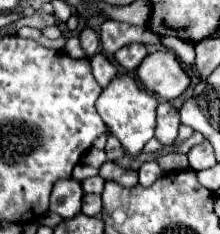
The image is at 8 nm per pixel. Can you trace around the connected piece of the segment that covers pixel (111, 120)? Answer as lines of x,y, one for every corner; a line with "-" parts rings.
118,75
98,97
96,111
102,117
104,125
110,129
114,137
122,143
122,149
128,157
138,157
144,149
144,145
154,137
156,127
156,97
142,91
136,85
136,79
132,75

